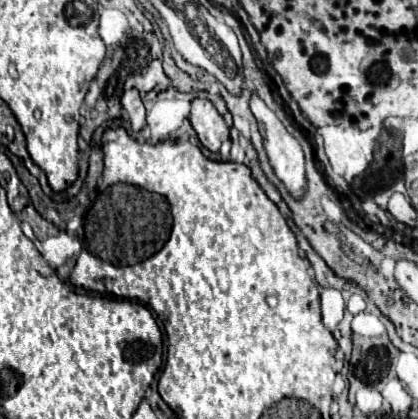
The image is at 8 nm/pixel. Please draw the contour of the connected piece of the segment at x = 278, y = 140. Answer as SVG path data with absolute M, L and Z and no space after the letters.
M251 95L249 99L251 113L257 119L259 133L265 143L265 151L269 155L269 163L275 175L285 183L291 195L301 197L305 189L305 161L303 151L297 139L283 127L277 115L263 103L259 95Z

